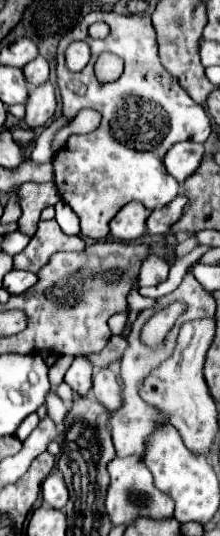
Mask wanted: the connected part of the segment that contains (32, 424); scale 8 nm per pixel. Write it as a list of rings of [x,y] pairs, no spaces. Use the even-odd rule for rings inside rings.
[[[31,413],[21,425],[19,425],[19,429],[17,429],[17,437],[21,439],[21,441],[25,441],[27,439],[27,435],[37,427],[37,423],[39,423],[39,417],[37,417],[37,413]]]

